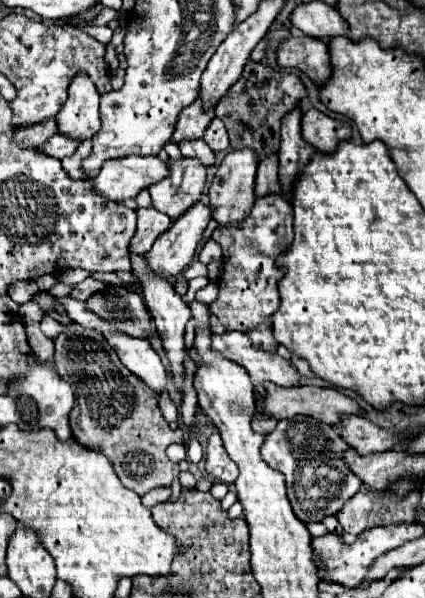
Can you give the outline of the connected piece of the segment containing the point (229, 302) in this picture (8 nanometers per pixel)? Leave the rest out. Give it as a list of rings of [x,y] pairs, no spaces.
[[[279,194],[255,200],[251,214],[237,226],[223,226],[213,232],[213,240],[223,248],[223,274],[217,282],[219,296],[209,310],[227,330],[239,330],[253,340],[253,346],[265,352],[277,350],[271,316],[279,308],[277,282],[283,276],[277,258],[293,242],[293,208]]]

